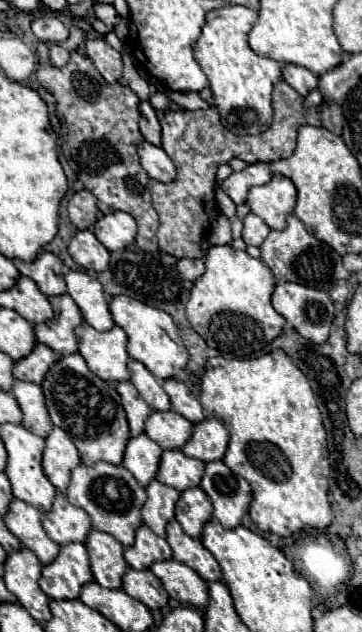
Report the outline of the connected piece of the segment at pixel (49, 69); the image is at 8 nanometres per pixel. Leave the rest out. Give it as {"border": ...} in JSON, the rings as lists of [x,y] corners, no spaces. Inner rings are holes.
{"border":[[[47,43],[37,45],[37,55],[37,79],[55,97],[57,117],[61,121],[61,151],[67,163],[77,173],[83,187],[97,197],[97,205],[103,213],[125,211],[135,217],[139,225],[135,243],[141,251],[159,251],[155,237],[159,217],[151,205],[147,189],[149,177],[137,155],[137,147],[143,143],[143,135],[139,131],[139,97],[131,91],[131,87],[107,83],[95,65],[77,51],[71,53],[69,63],[63,67],[49,65]]]}

